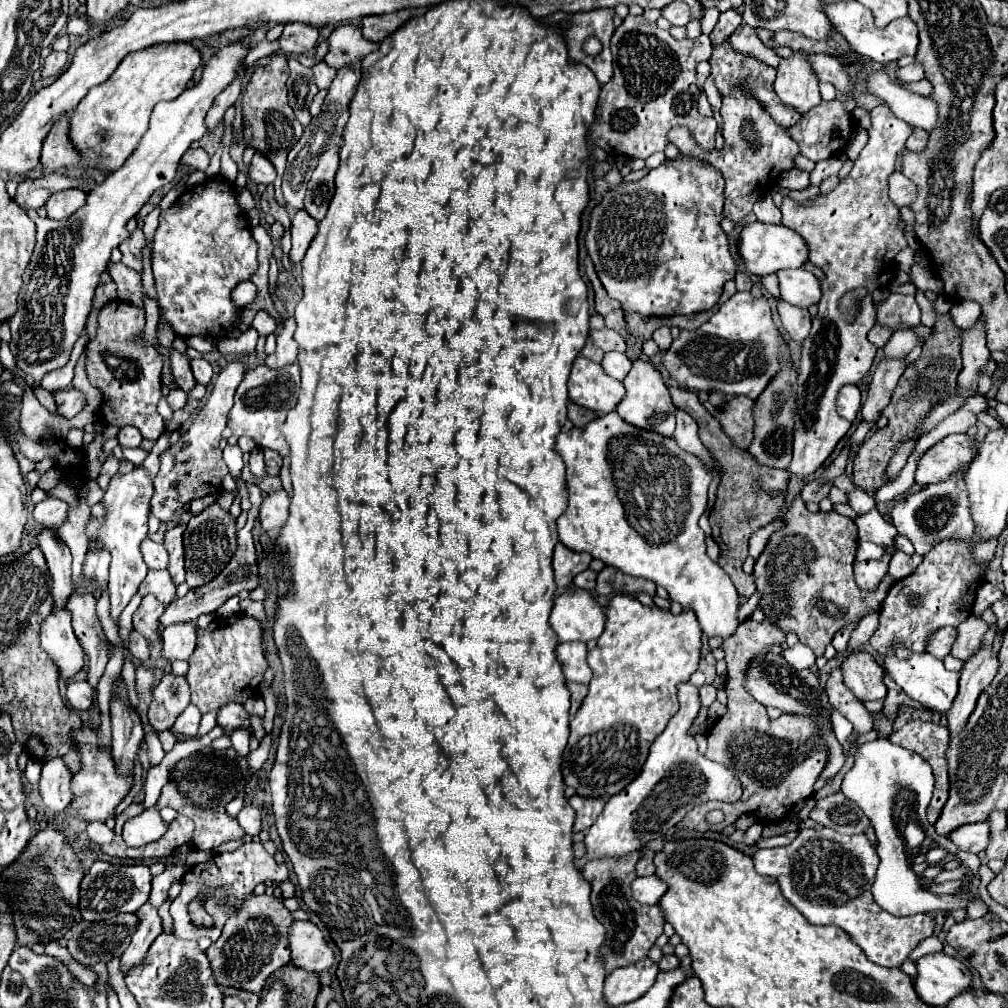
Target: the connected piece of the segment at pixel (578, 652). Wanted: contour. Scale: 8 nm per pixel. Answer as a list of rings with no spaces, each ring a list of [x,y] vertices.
[[[563,642],[557,646],[557,658],[563,666],[565,678],[569,682],[589,684],[591,668],[587,664],[587,646],[585,642]]]

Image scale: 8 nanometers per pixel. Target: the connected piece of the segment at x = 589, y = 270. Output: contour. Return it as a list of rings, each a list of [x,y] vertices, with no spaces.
[[[589,258],[585,260],[585,274],[587,274],[587,278],[589,278],[591,286],[593,286],[593,292],[595,292],[595,312],[597,312],[597,314],[607,316],[609,312],[621,308],[621,304],[619,304],[617,300],[611,300],[611,298],[607,296],[607,292],[605,292],[603,284],[599,282],[599,278],[597,278],[597,274],[595,274],[595,268],[593,268],[593,264],[591,264]]]

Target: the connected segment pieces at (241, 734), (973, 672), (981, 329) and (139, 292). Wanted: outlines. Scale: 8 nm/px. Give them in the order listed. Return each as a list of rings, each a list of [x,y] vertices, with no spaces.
[[[239,728],[231,734],[232,748],[239,757],[245,757],[249,754],[250,734],[244,728]]]
[[[993,648],[977,650],[977,654],[973,654],[965,662],[965,666],[961,670],[957,700],[953,700],[953,708],[947,712],[951,736],[955,736],[963,730],[969,714],[975,710],[975,702],[977,702],[979,694],[995,678],[997,668],[999,668],[999,658],[993,654]]]
[[[981,316],[971,328],[961,330],[961,356],[963,356],[963,370],[959,374],[959,386],[969,388],[977,384],[979,368],[989,362],[989,350],[985,346],[985,320]]]
[[[117,262],[117,264],[109,264],[109,274],[113,278],[113,282],[117,284],[117,296],[119,300],[125,300],[137,308],[143,308],[143,284],[141,284],[141,274],[137,274],[135,270],[127,268],[125,264]]]

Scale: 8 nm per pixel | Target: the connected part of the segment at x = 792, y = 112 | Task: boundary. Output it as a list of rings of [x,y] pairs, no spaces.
[[[725,42],[725,44],[713,48],[713,56],[711,56],[709,64],[711,64],[711,78],[715,80],[715,84],[717,84],[717,88],[719,88],[721,94],[729,94],[731,88],[739,86],[741,90],[753,94],[753,96],[763,104],[763,108],[765,108],[765,110],[775,118],[777,124],[787,126],[787,128],[793,126],[793,124],[801,118],[801,112],[797,112],[795,108],[789,108],[787,104],[781,104],[779,98],[777,98],[777,94],[773,92],[775,68],[771,68],[771,66],[759,62],[759,60],[753,58],[753,56],[745,56],[745,54],[735,52],[735,50],[731,48],[729,42]]]

